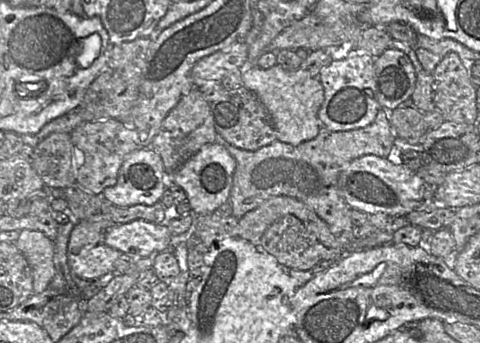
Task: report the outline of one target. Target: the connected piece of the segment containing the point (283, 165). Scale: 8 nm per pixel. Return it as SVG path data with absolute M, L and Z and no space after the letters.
M380 109L375 120L364 128L330 131L321 127L314 139L298 146L275 140L256 151L247 151L230 145L217 133L215 143L222 145L236 161L229 196L232 216L240 219L272 197L293 197L305 203L325 221L341 244L352 248L355 227L350 219L351 208L338 193L339 174L352 160L364 155L392 159L396 138L389 112L385 109Z

